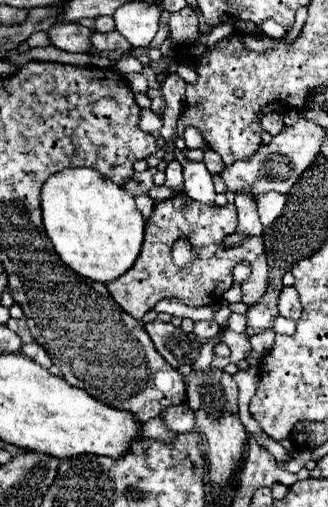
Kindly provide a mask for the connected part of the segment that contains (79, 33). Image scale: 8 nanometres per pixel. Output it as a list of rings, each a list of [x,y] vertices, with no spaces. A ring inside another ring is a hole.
[[[56,23],[48,31],[48,37],[56,47],[60,47],[64,51],[88,53],[92,49],[92,45],[90,45],[92,29],[88,29],[80,23]]]

